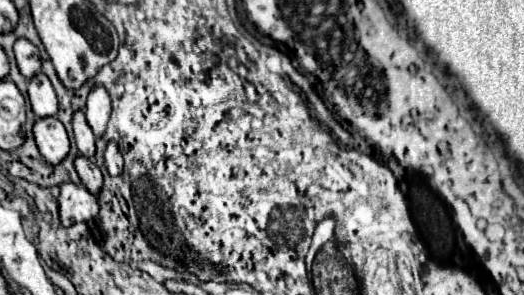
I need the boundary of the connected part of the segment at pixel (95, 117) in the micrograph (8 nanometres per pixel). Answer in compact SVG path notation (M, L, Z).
M101 86L93 88L89 98L87 98L85 118L87 118L87 124L91 126L91 130L97 138L101 138L105 134L109 114L111 114L111 98L109 98L107 90L101 88Z

